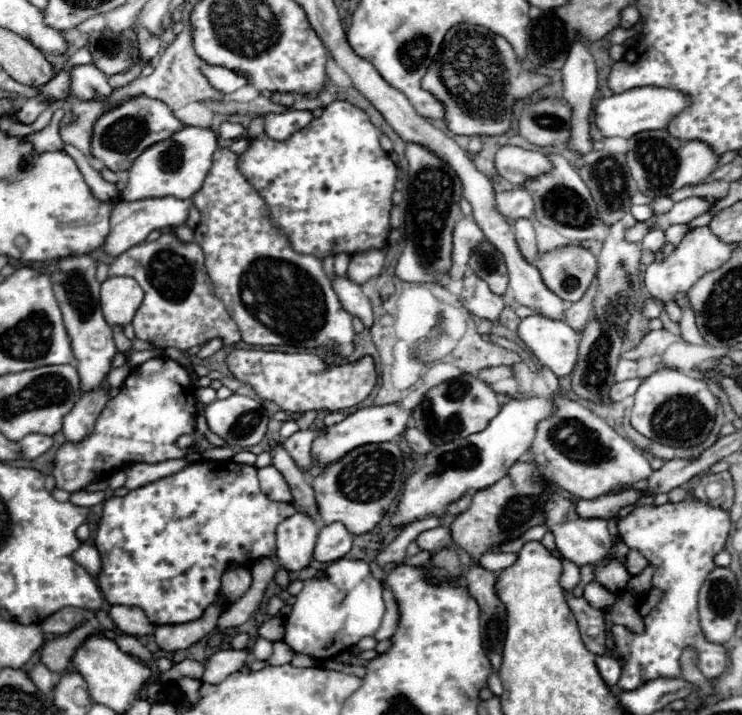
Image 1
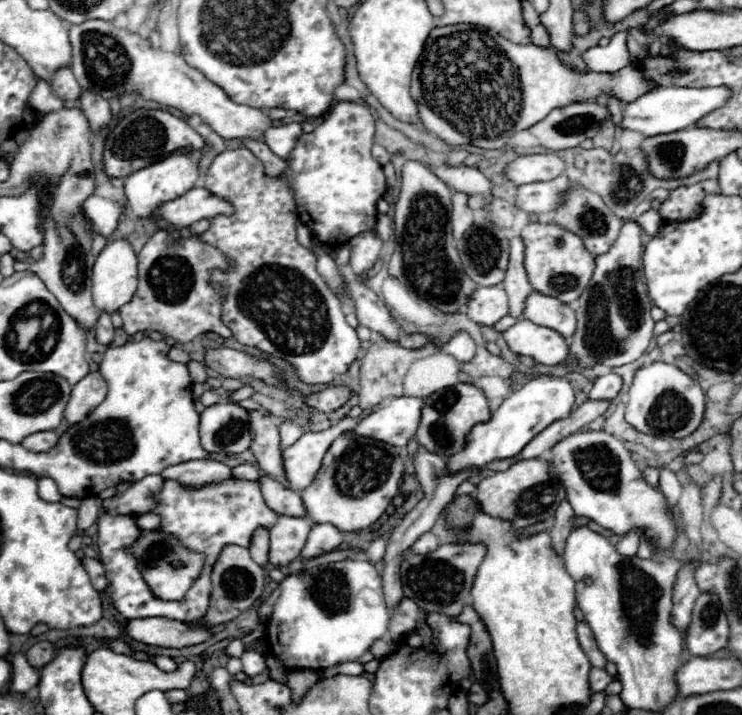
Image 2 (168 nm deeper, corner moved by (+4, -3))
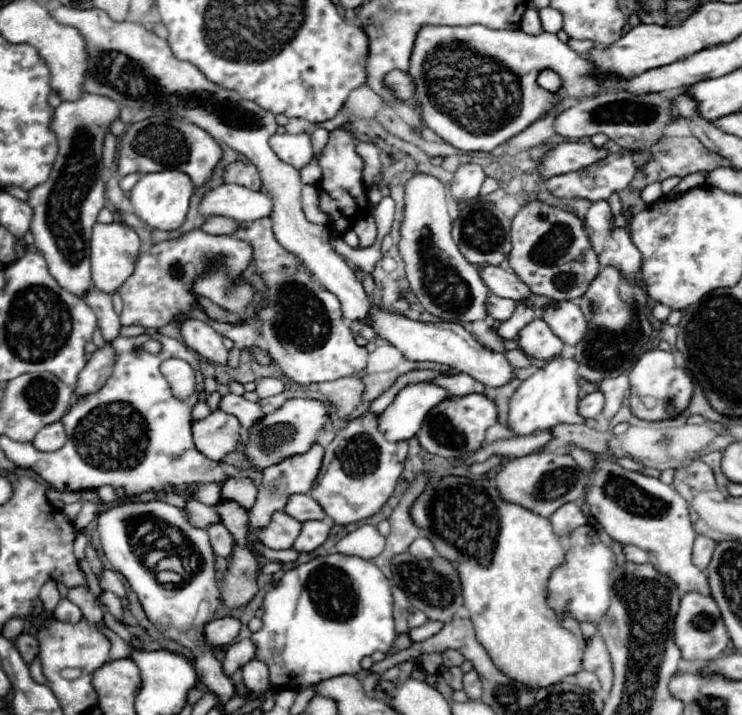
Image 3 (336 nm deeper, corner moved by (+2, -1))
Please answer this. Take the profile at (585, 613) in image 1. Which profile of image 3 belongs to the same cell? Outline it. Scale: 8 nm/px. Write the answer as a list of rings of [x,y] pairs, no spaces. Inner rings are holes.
[[[595,635],[587,641],[587,651],[585,651],[585,657],[583,657],[583,669],[593,671],[599,677],[601,689],[605,693],[611,691],[611,685],[613,685],[611,657],[609,657],[609,653],[605,649],[605,643],[599,635]]]

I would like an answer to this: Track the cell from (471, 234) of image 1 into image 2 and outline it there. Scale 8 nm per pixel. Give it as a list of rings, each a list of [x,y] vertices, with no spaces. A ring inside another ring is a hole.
[[[459,191],[453,193],[451,203],[453,203],[453,215],[451,215],[451,225],[453,225],[453,235],[459,239],[471,225],[473,225],[473,211],[467,205],[469,195],[463,195]]]

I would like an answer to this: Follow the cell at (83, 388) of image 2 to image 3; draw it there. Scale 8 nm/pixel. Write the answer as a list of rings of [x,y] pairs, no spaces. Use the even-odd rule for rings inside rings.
[[[109,343],[103,349],[97,349],[87,361],[85,369],[79,373],[79,379],[75,383],[75,395],[85,397],[89,393],[99,391],[113,371],[113,361],[115,361],[115,353]]]

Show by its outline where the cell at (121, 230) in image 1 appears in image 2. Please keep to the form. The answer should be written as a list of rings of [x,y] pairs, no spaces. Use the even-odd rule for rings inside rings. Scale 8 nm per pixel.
[[[195,187],[183,197],[159,207],[157,215],[161,213],[173,227],[189,227],[201,219],[213,219],[215,215],[231,215],[231,211],[233,207],[231,203],[227,203],[227,199],[219,199],[217,195],[211,195],[211,191]]]

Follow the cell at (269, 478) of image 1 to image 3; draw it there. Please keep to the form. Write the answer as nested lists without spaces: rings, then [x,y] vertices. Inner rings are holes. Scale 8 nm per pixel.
[[[301,493],[301,495],[291,495],[285,509],[283,509],[287,515],[291,515],[293,519],[297,521],[309,521],[309,519],[325,519],[325,511],[317,505],[317,501],[307,495],[307,493]]]

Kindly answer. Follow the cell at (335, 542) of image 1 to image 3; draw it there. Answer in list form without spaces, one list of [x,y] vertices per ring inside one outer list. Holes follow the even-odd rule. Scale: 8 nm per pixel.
[[[325,519],[323,521],[305,521],[303,531],[295,539],[293,547],[299,553],[311,553],[311,551],[315,551],[317,547],[321,547],[327,541],[329,531],[331,531],[331,523],[325,521]]]

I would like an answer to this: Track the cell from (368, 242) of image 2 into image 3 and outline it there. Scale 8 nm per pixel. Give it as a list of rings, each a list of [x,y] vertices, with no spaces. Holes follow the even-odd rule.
[[[371,215],[365,217],[365,219],[359,219],[353,225],[353,231],[359,237],[359,247],[371,247],[375,243],[375,239],[377,239],[377,225],[375,225]]]

